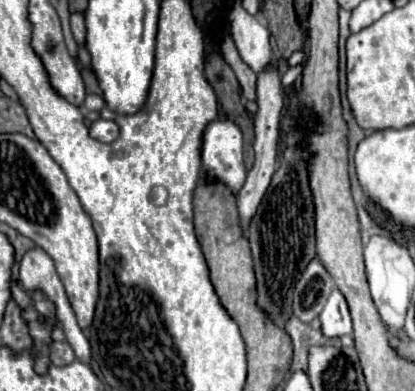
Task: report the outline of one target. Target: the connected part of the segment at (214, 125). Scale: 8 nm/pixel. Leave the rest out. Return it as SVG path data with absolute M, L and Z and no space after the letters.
M212 121L202 137L202 163L206 179L226 183L234 193L246 179L242 133L232 121Z

